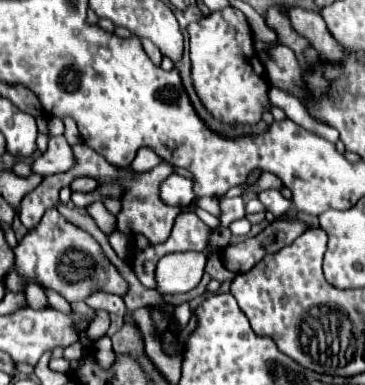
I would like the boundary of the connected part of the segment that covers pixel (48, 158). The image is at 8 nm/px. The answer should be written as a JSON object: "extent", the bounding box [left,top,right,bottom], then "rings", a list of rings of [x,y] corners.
{"extent":[32,136,76,174],"rings":[[[54,136],[48,142],[48,150],[34,162],[32,170],[38,174],[58,174],[58,172],[68,172],[76,164],[74,152],[70,144],[66,142],[64,136]]]}

